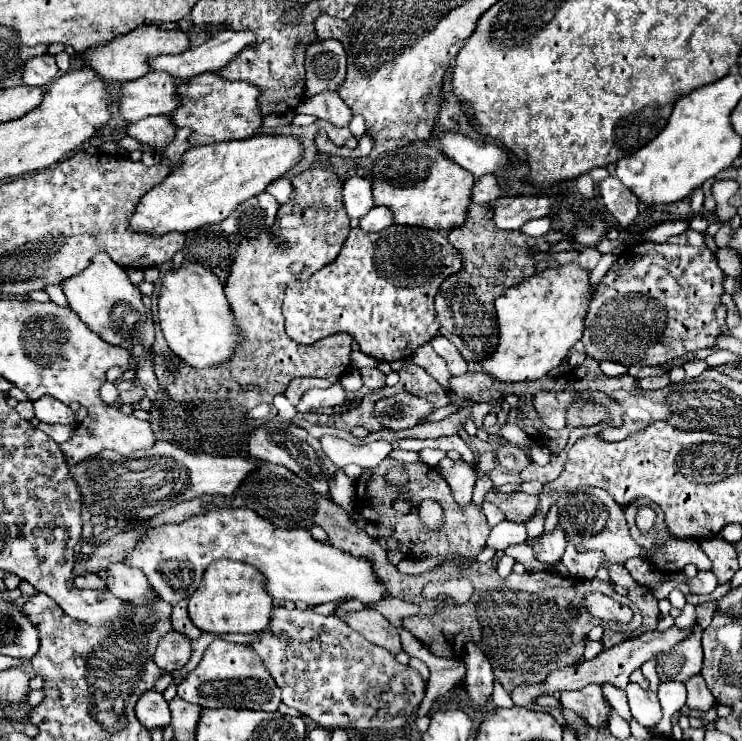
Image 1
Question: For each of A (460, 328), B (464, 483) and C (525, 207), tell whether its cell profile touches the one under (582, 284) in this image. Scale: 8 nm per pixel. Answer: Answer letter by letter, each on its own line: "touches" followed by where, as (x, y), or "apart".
A: touches (496, 314)
B: apart
C: apart

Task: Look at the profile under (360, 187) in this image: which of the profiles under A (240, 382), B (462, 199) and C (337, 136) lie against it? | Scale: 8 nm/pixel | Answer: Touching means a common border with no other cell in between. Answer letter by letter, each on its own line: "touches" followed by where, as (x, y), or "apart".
A: touches (343, 202)
B: touches (371, 189)
C: apart

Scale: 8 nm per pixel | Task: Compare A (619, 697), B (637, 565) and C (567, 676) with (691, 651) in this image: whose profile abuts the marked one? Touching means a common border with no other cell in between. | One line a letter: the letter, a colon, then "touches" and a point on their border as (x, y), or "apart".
A: apart
B: apart
C: touches (678, 642)

